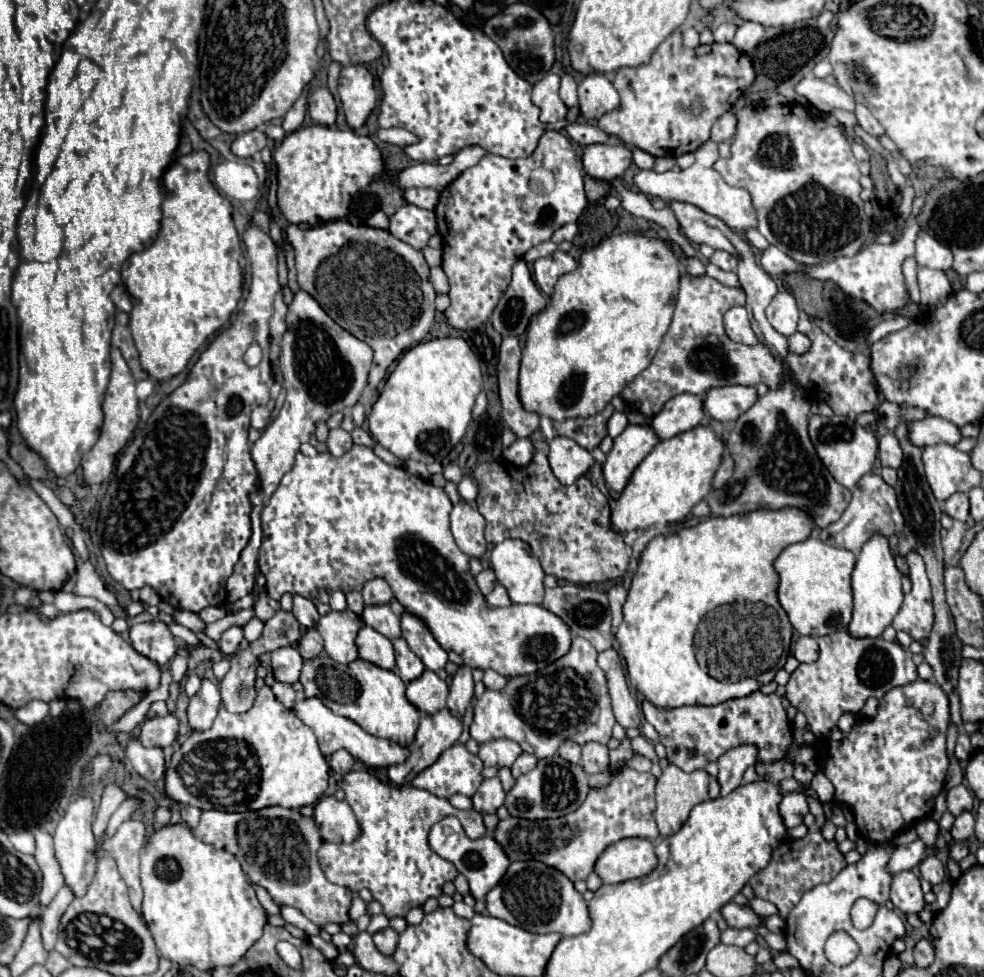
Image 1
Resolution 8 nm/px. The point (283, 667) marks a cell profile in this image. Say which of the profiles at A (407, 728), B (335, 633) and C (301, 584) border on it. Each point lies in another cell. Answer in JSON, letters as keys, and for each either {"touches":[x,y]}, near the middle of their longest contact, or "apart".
{"A":{"touches":[300,671]},"B":"apart","C":"apart"}

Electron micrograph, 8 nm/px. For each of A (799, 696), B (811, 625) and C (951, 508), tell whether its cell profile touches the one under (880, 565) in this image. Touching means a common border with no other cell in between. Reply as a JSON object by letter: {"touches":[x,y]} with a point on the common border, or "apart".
{"A":{"touches":[862,637]},"B":{"touches":[852,592]},"C":"apart"}

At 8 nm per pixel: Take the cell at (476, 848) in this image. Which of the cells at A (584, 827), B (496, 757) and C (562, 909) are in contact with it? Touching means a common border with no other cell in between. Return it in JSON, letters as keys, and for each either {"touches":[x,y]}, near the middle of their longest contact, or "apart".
{"A":{"touches":[501,847]},"B":"apart","C":{"touches":[498,881]}}

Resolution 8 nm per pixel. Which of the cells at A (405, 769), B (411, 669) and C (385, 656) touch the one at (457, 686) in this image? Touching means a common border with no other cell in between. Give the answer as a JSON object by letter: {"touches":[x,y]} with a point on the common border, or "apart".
{"A":{"touches":[452,714]},"B":"apart","C":"apart"}

